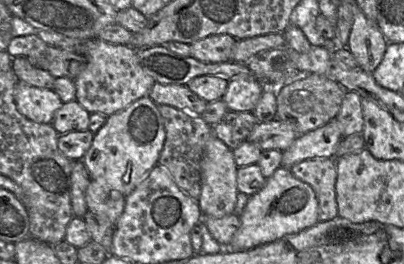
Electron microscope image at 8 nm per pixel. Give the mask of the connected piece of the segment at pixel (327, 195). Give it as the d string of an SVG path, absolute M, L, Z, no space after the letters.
M314 158L304 160L290 168L299 180L309 184L318 201L319 222L338 217L336 199L337 168L335 158Z

